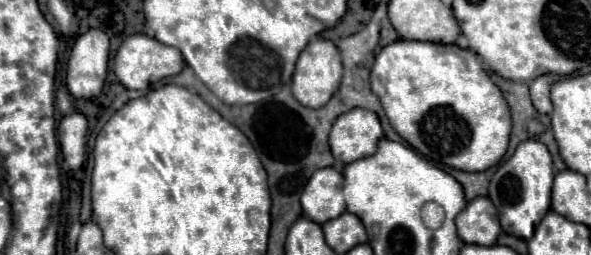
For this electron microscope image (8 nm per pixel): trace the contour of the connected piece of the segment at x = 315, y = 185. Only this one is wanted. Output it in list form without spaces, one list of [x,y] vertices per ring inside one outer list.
[[[334,167],[318,169],[306,183],[300,203],[303,215],[320,225],[342,215],[346,211],[342,197],[342,173]]]

